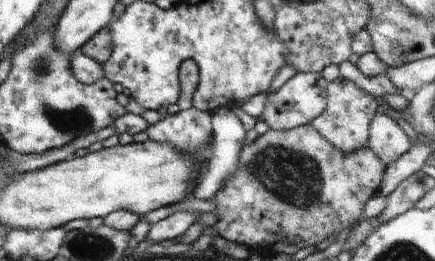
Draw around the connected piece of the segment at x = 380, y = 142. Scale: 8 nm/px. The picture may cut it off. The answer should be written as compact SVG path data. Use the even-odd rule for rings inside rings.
M376 114L370 122L366 145L383 160L384 165L390 165L411 148L411 141L390 116Z

